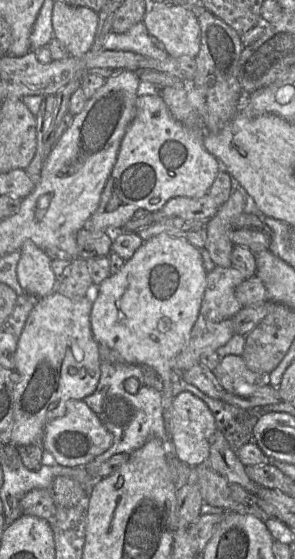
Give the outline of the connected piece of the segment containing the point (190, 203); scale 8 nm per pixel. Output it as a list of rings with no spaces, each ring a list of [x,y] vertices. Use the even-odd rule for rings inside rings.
[[[209,193],[201,197],[175,197],[154,213],[154,221],[174,217],[185,221],[209,221],[218,209],[219,206]]]

